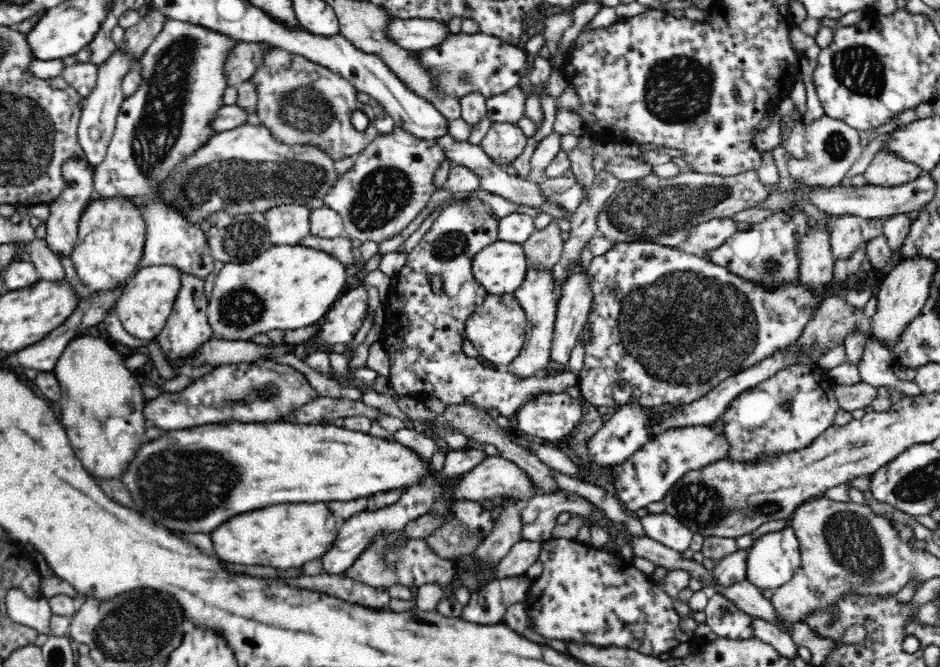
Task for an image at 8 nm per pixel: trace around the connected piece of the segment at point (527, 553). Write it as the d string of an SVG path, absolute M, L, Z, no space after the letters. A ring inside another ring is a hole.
M538 541L517 542L510 552L497 564L493 566L491 578L500 580L508 577L519 577L524 575L528 567L539 560L543 543Z

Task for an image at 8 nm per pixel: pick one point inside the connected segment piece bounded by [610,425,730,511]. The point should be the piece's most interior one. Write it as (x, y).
(646, 477)

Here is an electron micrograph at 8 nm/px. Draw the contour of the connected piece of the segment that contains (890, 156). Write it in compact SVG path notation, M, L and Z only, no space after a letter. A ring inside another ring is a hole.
M880 149L863 172L868 185L898 186L919 177L923 170L896 153Z

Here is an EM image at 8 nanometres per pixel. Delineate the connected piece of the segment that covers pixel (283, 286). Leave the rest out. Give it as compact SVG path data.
M300 244L274 245L252 262L246 264L225 263L217 272L212 296L208 300L208 321L215 339L251 341L257 334L271 330L296 330L323 321L334 302L348 289L349 277L344 263L336 257Z

